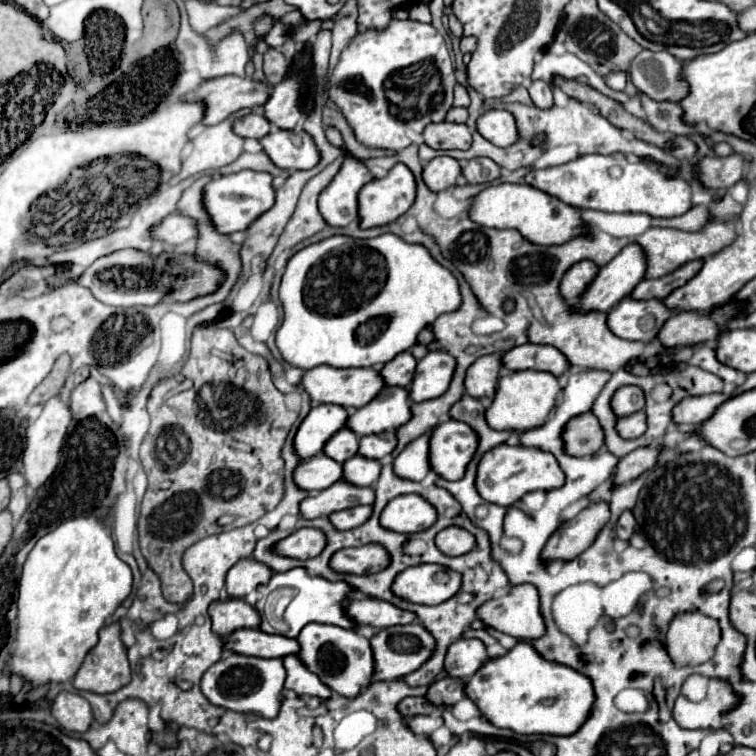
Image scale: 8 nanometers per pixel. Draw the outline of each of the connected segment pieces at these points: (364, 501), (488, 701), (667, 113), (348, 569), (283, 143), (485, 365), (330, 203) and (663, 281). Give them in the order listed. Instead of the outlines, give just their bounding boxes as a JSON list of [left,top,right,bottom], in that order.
[[301,479,375,519],[465,641,595,735],[641,93,697,135],[329,543,389,575],[259,129,319,171],[465,355,501,397],[319,157,373,227],[631,261,703,301]]

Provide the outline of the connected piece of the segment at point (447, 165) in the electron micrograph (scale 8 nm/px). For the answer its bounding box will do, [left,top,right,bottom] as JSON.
[423,157,461,191]

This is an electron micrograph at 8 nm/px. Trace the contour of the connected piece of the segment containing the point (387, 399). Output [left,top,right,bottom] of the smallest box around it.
[345,387,409,437]

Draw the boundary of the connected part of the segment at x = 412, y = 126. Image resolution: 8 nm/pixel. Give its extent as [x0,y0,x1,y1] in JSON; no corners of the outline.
[329,19,455,151]

